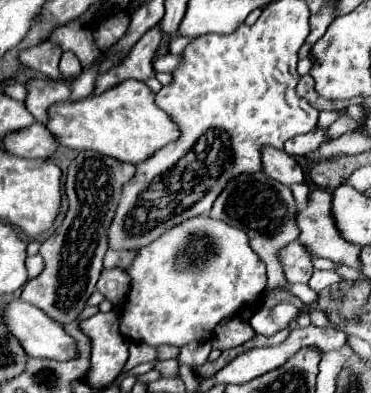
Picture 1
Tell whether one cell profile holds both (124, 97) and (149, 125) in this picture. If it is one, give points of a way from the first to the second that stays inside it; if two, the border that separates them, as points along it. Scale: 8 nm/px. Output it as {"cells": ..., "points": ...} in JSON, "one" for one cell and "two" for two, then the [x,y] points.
{"cells":"one","points":[[147,127]]}

